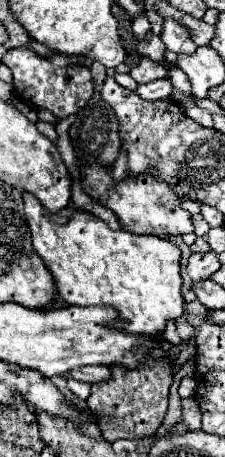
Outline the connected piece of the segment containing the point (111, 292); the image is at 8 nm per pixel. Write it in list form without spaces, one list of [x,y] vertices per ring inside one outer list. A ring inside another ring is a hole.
[[[23,194],[25,216],[31,228],[33,248],[57,282],[67,304],[99,306],[109,304],[119,312],[123,328],[133,334],[157,336],[169,318],[183,314],[179,258],[181,250],[167,238],[111,230],[101,218],[75,210],[67,224],[49,220],[47,210],[33,194]]]

